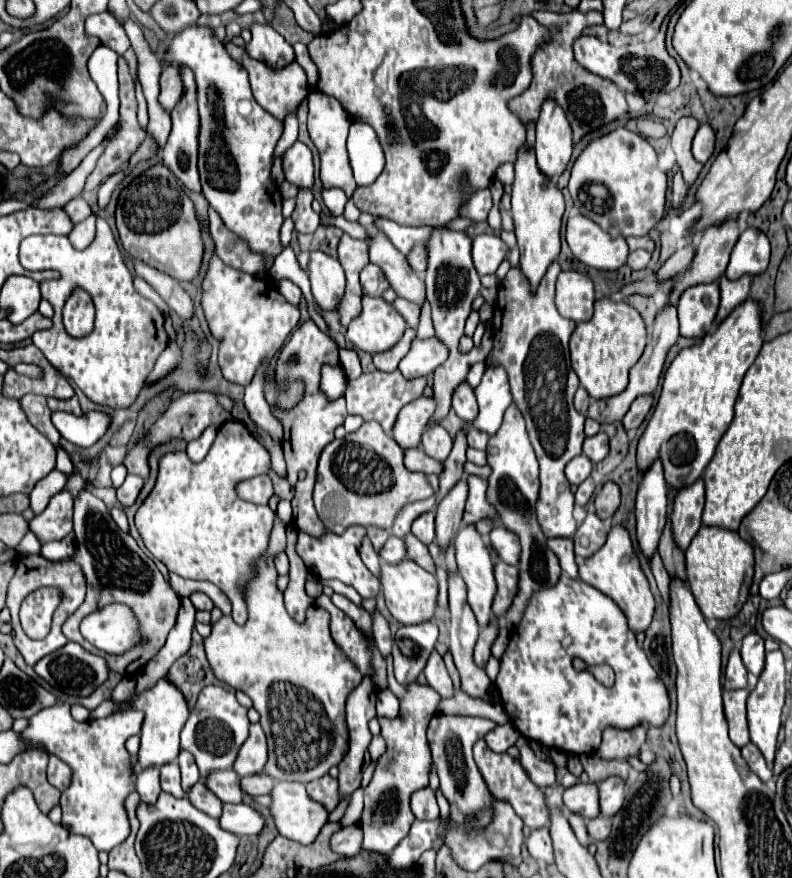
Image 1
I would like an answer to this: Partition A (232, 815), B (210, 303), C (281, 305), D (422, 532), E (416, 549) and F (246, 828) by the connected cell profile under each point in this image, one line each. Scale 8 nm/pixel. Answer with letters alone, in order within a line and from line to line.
A F
B C
D
E

